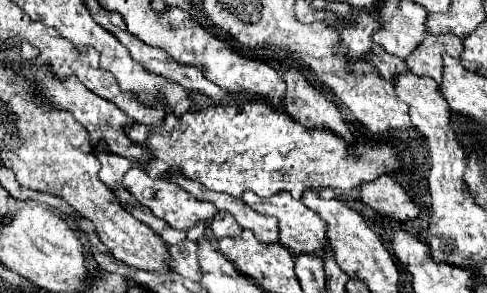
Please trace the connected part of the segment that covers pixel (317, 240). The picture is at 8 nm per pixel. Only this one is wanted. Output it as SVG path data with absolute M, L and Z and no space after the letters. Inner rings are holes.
M281 191L273 195L273 199L259 199L253 193L245 193L243 201L255 209L261 215L273 215L279 219L279 243L285 245L291 253L301 255L301 253L323 253L327 249L327 223L309 207L305 207L301 201L293 199L289 193Z

